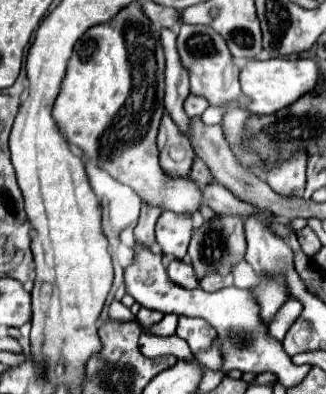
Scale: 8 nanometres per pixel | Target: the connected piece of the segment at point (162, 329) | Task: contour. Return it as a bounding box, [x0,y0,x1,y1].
[146,315,178,337]

